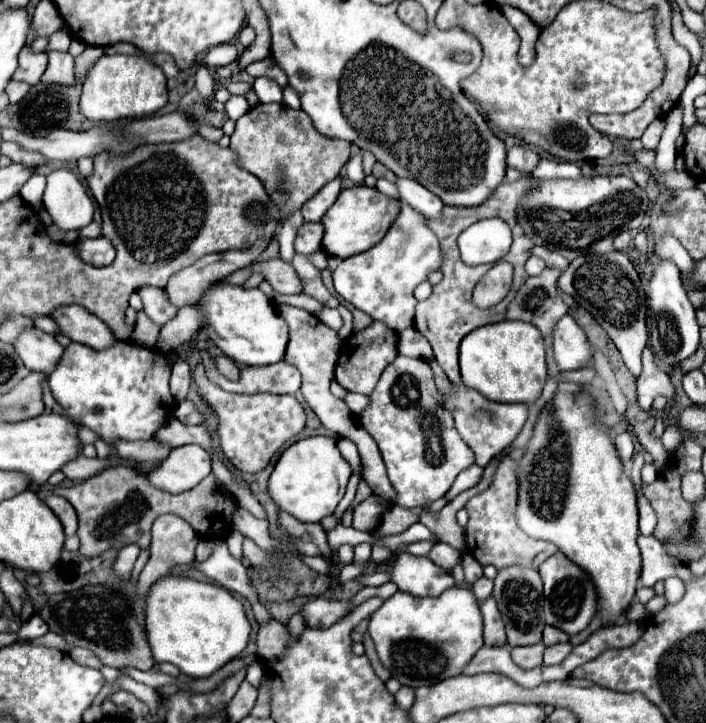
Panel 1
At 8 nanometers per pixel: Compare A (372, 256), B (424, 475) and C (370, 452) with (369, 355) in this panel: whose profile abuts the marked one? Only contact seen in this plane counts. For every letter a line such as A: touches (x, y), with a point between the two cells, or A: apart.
A: touches (386, 325)
B: touches (381, 373)
C: touches (336, 358)

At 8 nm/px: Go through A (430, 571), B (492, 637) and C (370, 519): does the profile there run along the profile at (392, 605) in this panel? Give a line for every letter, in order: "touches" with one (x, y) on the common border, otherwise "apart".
A: touches (425, 596)
B: touches (482, 621)
C: apart

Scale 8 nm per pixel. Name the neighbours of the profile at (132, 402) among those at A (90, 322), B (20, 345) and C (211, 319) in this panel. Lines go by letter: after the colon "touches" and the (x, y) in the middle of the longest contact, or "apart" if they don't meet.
A: touches (93, 347)
B: touches (58, 362)
C: apart

